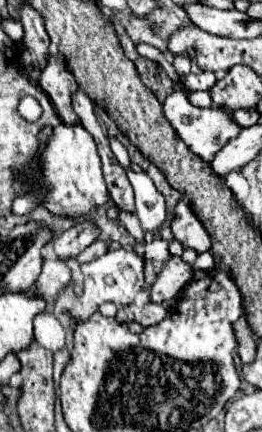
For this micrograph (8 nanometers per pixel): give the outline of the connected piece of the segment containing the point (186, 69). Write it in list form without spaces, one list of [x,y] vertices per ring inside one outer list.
[[[186,53],[174,57],[174,67],[176,67],[176,71],[178,71],[178,75],[180,75],[182,79],[184,79],[184,75],[190,73],[190,65],[192,65],[192,61],[190,61],[190,57],[188,57]]]

